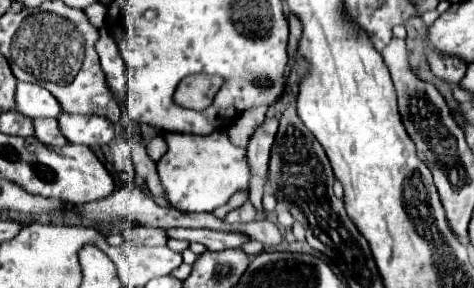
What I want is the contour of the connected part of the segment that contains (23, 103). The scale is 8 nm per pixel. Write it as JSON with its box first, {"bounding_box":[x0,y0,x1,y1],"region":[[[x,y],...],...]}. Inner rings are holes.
{"bounding_box":[16,83,62,119],"region":[[[18,83],[16,107],[26,117],[56,119],[62,113],[62,107],[56,101],[56,97],[48,89],[42,89],[42,85],[34,85],[34,83]]]}

